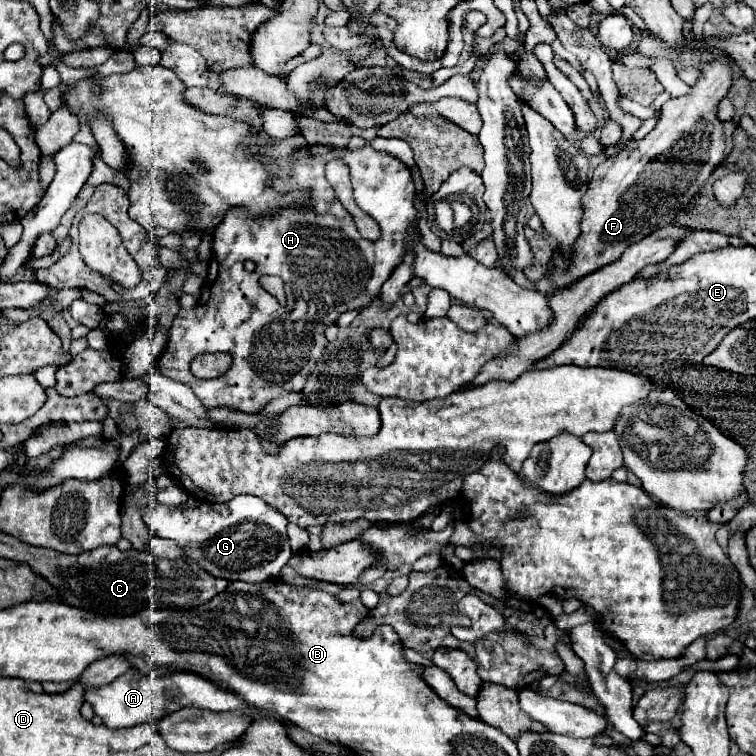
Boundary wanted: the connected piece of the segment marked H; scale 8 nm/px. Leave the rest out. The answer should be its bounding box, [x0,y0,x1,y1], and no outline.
[160,143,416,413]

